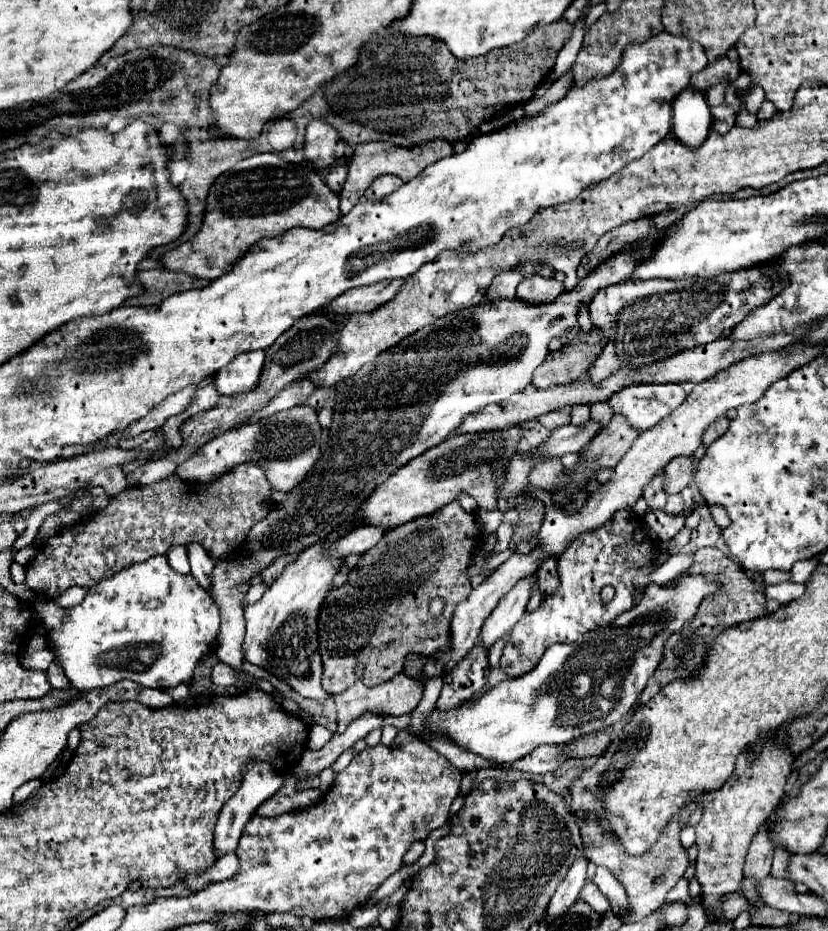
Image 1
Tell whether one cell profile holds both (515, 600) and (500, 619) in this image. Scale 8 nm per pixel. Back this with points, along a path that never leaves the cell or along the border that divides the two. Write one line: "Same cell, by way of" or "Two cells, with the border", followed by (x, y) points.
Same cell, by way of (507, 608)

